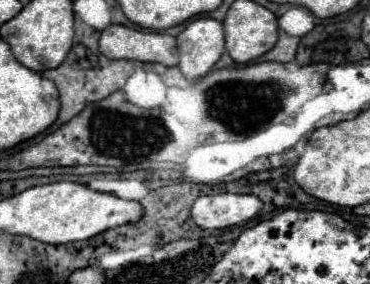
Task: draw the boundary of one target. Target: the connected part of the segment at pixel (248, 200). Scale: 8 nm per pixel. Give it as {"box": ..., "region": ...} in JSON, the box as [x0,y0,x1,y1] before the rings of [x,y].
{"box":[192,193,262,229],"region":[[[218,193],[198,197],[192,217],[202,229],[224,229],[245,224],[262,209],[262,201],[254,195]]]}

